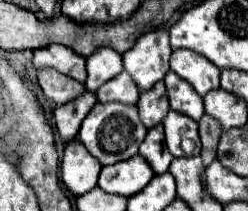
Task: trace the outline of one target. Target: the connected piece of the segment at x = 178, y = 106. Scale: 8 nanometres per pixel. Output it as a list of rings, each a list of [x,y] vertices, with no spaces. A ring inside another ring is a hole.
[[[174,71],[166,73],[166,77],[164,77],[166,87],[168,87],[168,81],[170,81],[170,89],[168,89],[170,107],[178,113],[184,113],[184,115],[192,117],[194,121],[200,121],[200,117],[204,115],[202,97],[196,95],[194,87],[188,85],[184,79],[180,79]]]

